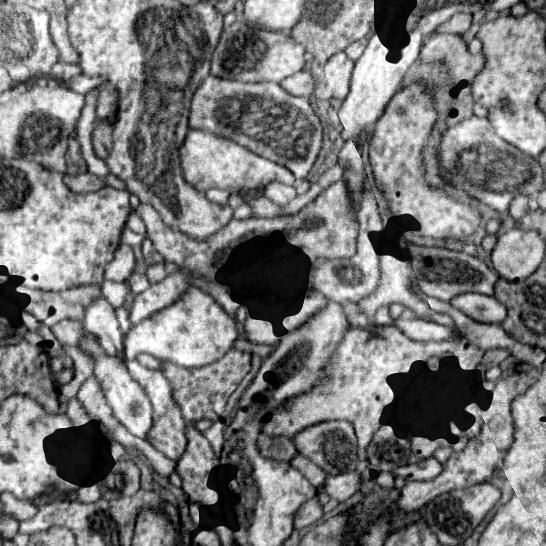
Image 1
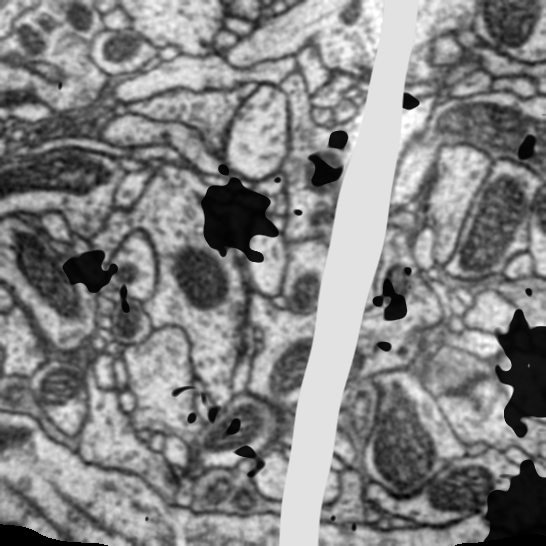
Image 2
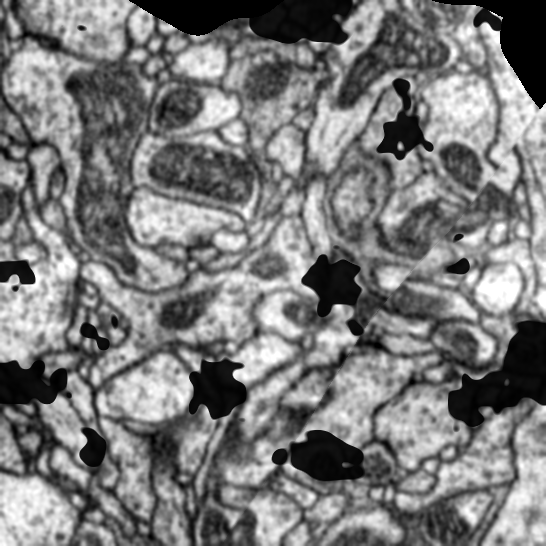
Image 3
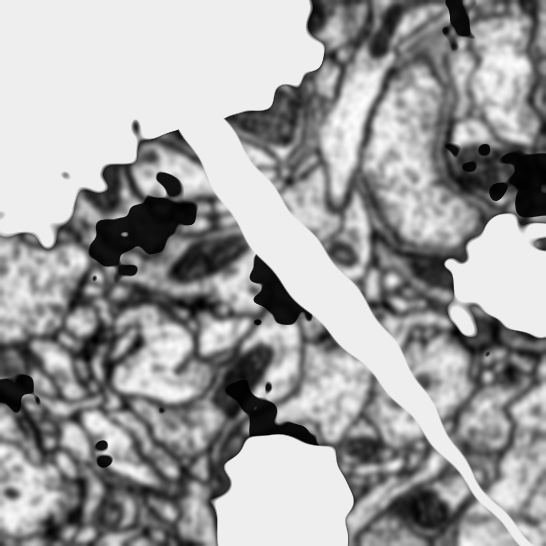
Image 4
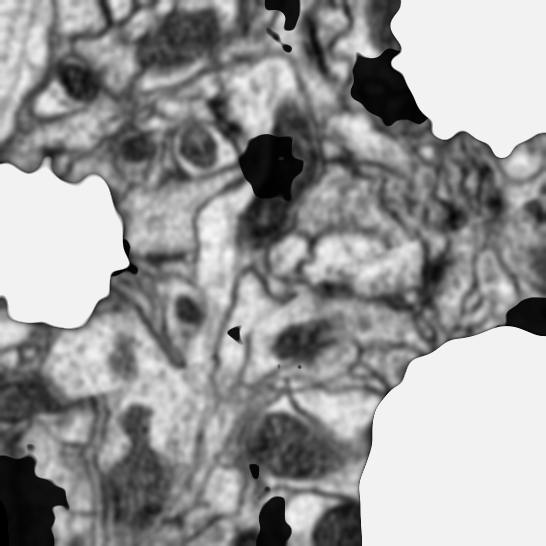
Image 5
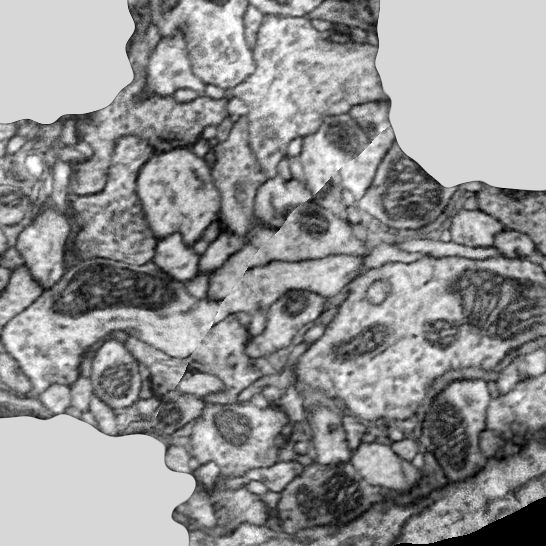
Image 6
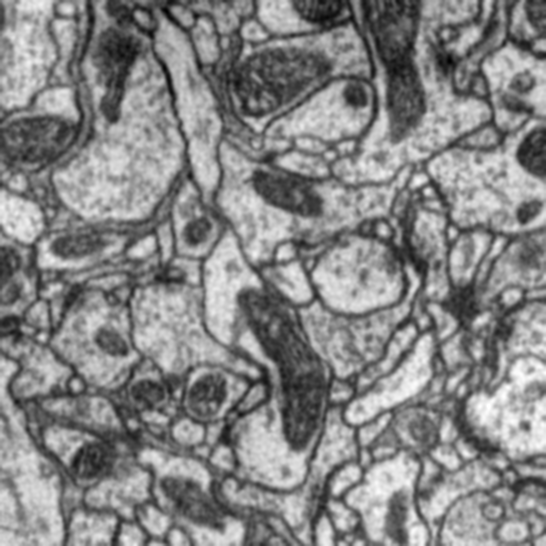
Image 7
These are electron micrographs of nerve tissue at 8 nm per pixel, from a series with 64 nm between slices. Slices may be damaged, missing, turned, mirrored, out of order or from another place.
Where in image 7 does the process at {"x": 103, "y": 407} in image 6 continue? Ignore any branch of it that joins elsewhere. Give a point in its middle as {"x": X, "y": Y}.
{"x": 155, "y": 417}

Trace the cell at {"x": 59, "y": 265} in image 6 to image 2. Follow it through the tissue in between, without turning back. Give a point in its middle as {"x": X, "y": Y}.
{"x": 355, "y": 18}

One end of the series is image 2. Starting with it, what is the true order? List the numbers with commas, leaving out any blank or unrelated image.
2, 3, 1, 4, 7, 5, 6

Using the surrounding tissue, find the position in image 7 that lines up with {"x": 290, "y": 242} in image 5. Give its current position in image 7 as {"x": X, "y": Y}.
{"x": 297, "y": 298}

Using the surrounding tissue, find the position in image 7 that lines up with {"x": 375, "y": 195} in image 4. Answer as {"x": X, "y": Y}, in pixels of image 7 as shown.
{"x": 168, "y": 167}

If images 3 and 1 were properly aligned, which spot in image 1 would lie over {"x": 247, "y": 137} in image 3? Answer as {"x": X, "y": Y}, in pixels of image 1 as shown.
{"x": 306, "y": 91}

